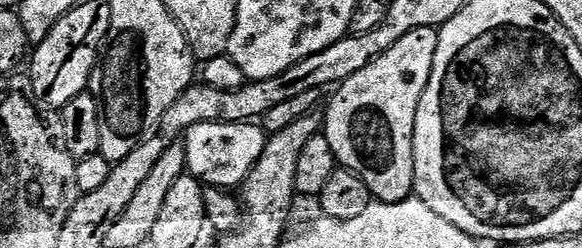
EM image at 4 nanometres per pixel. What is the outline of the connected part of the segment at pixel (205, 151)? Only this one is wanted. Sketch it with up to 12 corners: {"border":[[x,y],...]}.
{"border":[[254,122],[192,124],[186,169],[233,191],[267,137]]}

